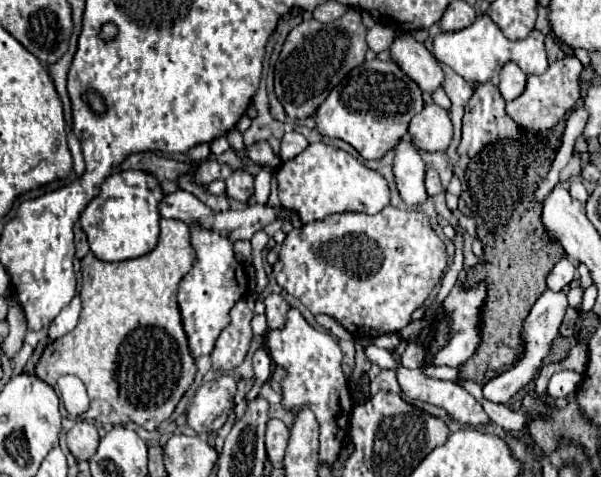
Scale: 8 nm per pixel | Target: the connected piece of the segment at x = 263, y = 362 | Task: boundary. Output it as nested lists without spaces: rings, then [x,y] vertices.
[[[258,349],[254,353],[254,371],[256,371],[256,385],[252,387],[252,391],[248,395],[258,395],[260,385],[270,377],[272,373],[272,365],[270,365],[270,357],[266,353],[266,349]]]

